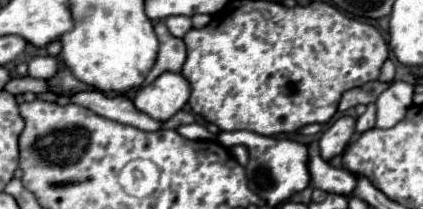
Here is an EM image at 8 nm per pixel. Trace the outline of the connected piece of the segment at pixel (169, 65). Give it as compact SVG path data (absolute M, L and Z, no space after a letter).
M158 22L154 26L154 32L158 34L160 40L160 50L158 50L158 58L154 68L150 70L144 86L148 86L148 82L152 84L160 74L164 72L180 72L182 64L186 62L186 44L182 38L176 38L168 32L164 22Z

